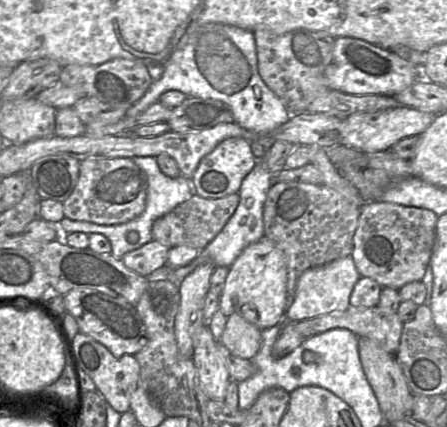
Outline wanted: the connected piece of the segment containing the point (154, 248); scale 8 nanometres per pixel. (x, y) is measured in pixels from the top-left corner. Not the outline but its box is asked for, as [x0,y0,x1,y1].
[121,239,170,277]

